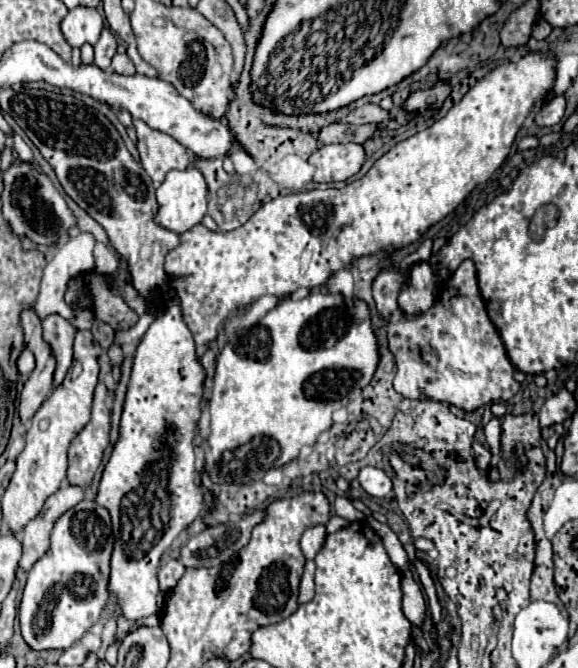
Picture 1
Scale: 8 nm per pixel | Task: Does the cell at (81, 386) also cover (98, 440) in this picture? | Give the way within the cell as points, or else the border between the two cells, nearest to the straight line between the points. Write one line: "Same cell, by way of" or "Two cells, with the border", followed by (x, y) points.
Two cells, with the border (65, 482), (68, 468), (68, 449), (71, 442), (77, 437), (77, 434), (89, 423), (95, 388), (100, 380), (100, 359), (105, 358)

